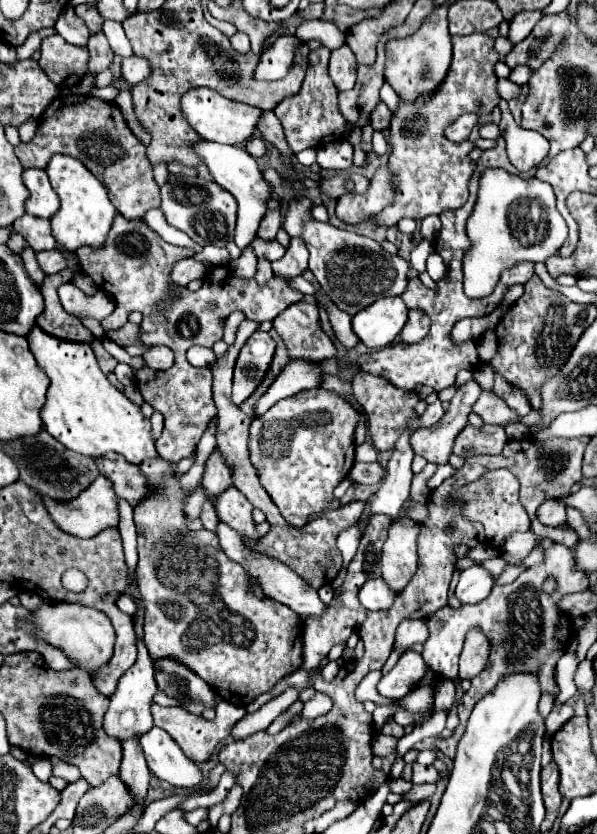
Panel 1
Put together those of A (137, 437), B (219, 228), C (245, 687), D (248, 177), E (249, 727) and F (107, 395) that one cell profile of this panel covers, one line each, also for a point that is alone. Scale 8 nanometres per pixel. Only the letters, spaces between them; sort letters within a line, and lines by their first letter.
A F
B
C
D
E

